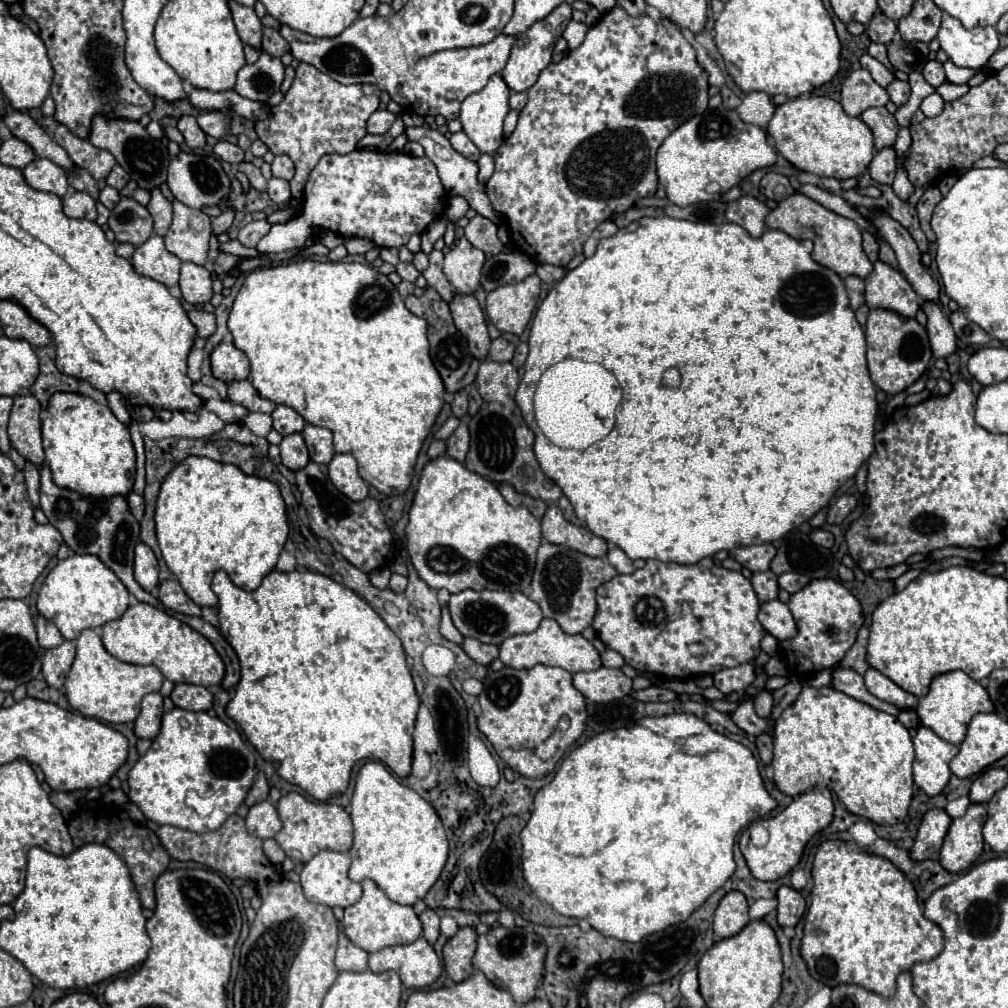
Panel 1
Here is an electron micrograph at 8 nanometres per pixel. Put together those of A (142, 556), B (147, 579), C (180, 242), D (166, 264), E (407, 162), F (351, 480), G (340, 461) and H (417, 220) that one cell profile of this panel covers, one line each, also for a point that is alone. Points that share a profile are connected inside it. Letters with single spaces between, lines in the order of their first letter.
A B
C
D
E H
F G

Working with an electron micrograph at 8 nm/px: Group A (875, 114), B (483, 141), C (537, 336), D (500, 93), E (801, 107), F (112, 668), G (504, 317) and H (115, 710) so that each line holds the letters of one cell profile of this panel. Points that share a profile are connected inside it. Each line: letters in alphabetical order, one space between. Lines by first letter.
A
B D
C
E
F H
G

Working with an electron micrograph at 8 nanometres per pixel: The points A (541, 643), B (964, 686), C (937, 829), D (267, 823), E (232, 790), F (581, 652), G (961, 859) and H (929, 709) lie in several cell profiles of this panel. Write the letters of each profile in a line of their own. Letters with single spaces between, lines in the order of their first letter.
A F
B H
C
D
E
G

